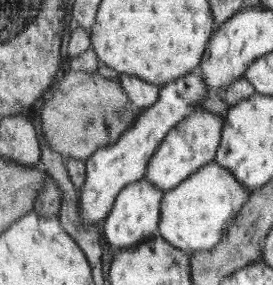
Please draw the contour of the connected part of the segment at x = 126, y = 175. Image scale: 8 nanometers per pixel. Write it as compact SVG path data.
M198 70L161 85L159 101L141 110L134 126L123 132L117 143L99 148L86 160L86 183L80 191L80 216L87 225L98 225L99 221L108 218L120 192L146 177L152 157L170 131L190 116L192 111L198 110L207 96L207 85Z

